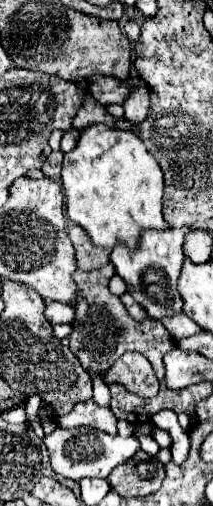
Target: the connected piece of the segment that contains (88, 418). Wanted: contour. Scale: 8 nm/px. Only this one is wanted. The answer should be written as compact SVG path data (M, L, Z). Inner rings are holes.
M93 399L85 401L83 405L75 405L71 413L59 417L59 425L65 429L93 427L109 435L117 435L117 417L111 413L109 407L99 407Z

